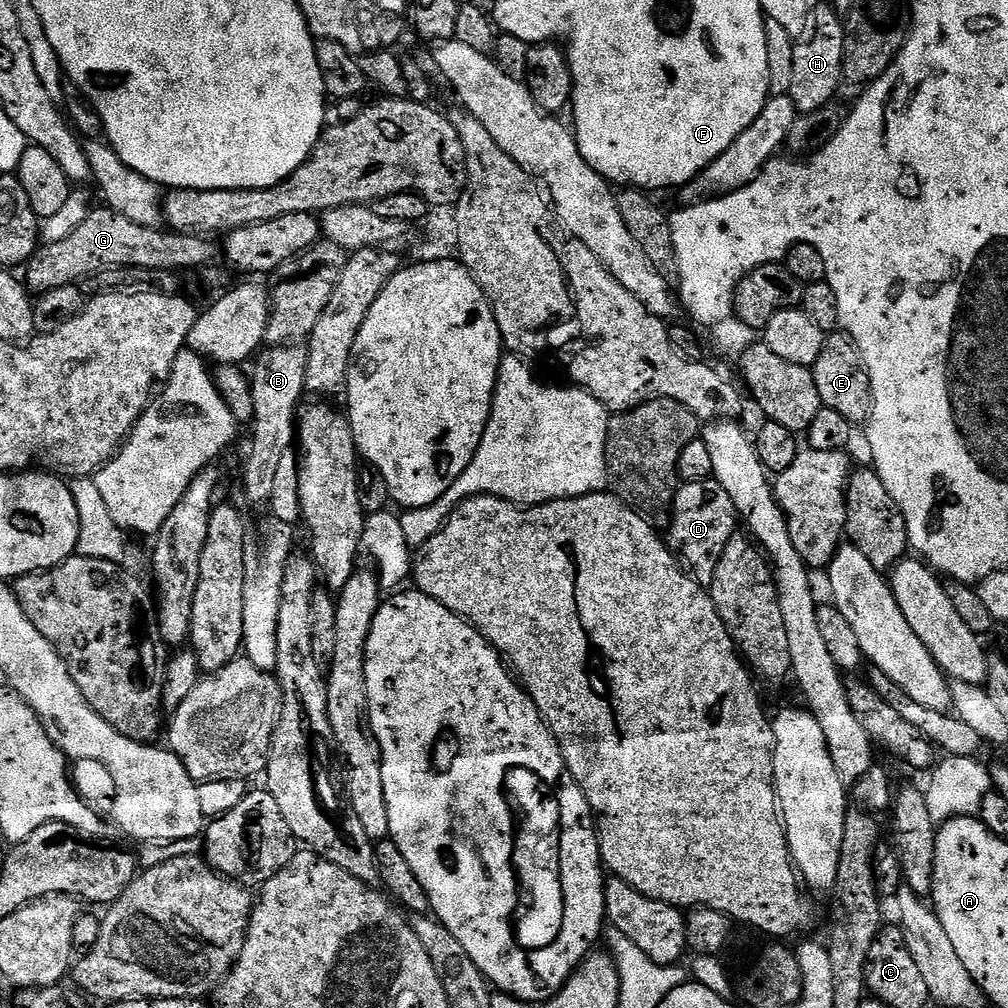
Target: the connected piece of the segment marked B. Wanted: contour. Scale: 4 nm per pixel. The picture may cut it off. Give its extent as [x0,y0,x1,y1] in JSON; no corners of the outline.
[244,343,307,505]

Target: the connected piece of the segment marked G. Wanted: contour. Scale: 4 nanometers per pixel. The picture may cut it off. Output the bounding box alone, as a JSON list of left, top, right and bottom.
[26,206,218,293]

